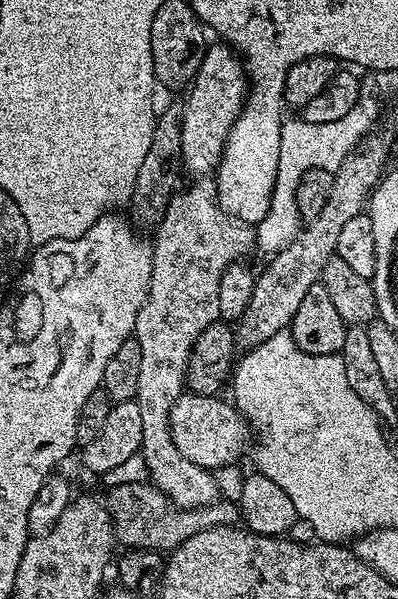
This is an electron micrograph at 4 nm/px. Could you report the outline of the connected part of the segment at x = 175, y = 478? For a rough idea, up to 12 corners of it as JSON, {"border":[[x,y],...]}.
{"border":[[213,180],[170,198],[133,336],[149,480],[175,509],[220,497],[170,412],[220,275],[256,245]]}

